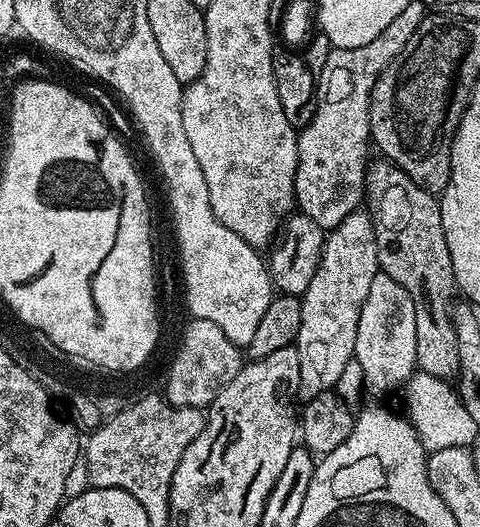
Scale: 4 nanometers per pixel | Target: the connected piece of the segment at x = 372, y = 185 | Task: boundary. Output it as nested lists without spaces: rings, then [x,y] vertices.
[[[373,160],[364,171],[364,196],[378,243],[378,263],[383,276],[406,287],[410,299],[414,299],[417,370],[435,378],[453,380],[460,371],[458,331],[454,331],[452,318],[458,290],[454,263],[450,263],[450,247],[446,247],[446,231],[442,231],[440,202],[437,194],[418,187],[418,183],[392,161],[379,160]]]

